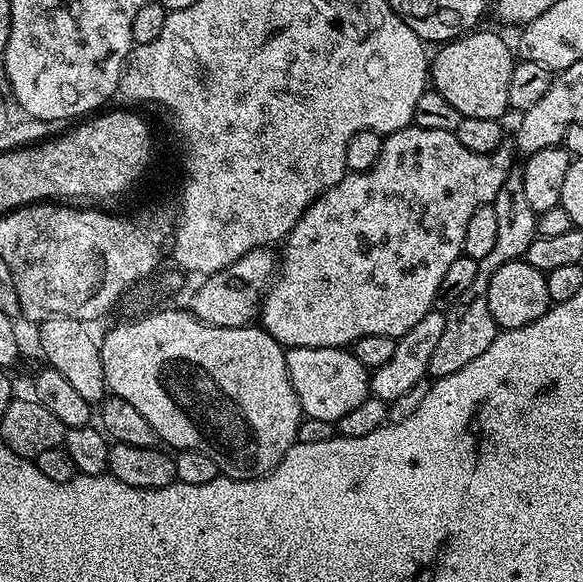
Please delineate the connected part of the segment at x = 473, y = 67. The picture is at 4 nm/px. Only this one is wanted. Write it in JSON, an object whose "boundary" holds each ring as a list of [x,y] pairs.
{"boundary":[[[474,29],[436,48],[437,56],[434,54],[431,59],[431,87],[450,105],[455,105],[463,117],[501,119],[504,111],[510,110],[507,89],[511,85],[515,51],[505,44],[503,36],[481,30]]]}

